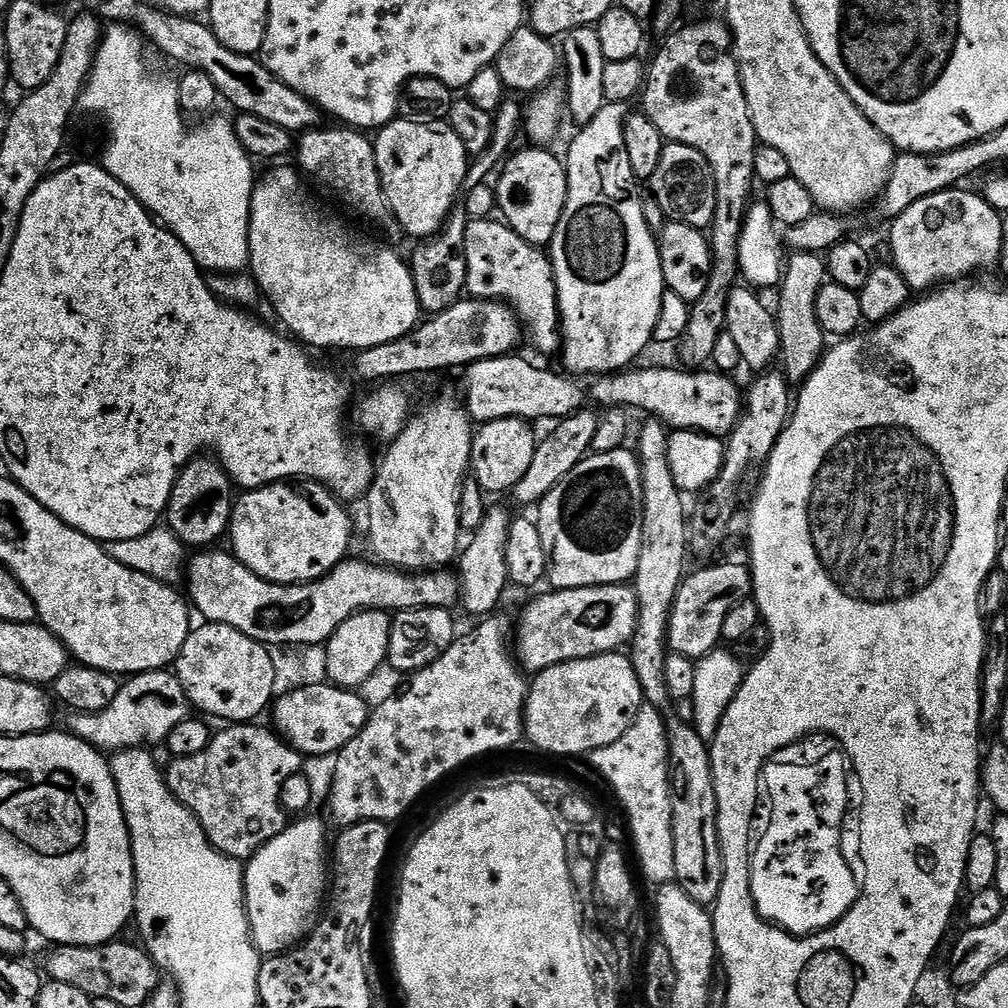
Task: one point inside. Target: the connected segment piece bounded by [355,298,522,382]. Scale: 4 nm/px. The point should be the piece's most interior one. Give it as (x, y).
(469, 330)

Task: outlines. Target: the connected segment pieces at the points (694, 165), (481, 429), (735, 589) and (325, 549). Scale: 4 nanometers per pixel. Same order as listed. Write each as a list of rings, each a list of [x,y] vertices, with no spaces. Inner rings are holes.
[[[665,143],[658,170],[654,170],[650,181],[650,195],[662,206],[668,220],[677,220],[686,226],[707,229],[716,209],[716,179],[707,158],[698,150],[685,144]]]
[[[502,418],[481,423],[475,429],[470,472],[486,494],[511,493],[512,488],[526,478],[526,470],[530,470],[530,462],[534,462],[534,450],[538,443],[538,436],[532,433],[532,428],[527,420]]]
[[[747,563],[744,564],[716,564],[713,568],[700,568],[696,573],[685,575],[680,583],[678,594],[674,598],[674,606],[668,622],[668,647],[671,651],[689,656],[694,661],[699,661],[701,656],[713,651],[716,643],[722,640],[722,622],[726,622],[726,614],[738,606],[738,602],[752,596],[752,574]]]
[[[300,478],[295,482],[277,482],[262,488],[253,488],[243,495],[232,506],[230,548],[236,559],[241,560],[251,572],[258,574],[258,578],[275,584],[305,584],[322,578],[349,555],[352,520],[344,509],[347,507],[324,485]]]

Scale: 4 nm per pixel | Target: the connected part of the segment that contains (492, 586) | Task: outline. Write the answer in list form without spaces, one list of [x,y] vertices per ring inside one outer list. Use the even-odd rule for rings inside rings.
[[[489,507],[482,518],[482,526],[471,533],[472,540],[459,553],[458,575],[460,578],[460,604],[475,618],[484,618],[495,613],[504,596],[504,591],[510,588],[508,567],[506,566],[506,542],[510,542],[510,526],[514,516],[504,508]]]

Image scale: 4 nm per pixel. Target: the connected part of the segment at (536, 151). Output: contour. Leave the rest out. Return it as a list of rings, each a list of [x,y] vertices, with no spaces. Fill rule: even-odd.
[[[528,146],[525,152],[513,151],[499,173],[500,181],[494,184],[496,206],[503,223],[514,229],[526,242],[541,246],[551,245],[568,193],[565,161],[548,151],[552,150],[540,146]]]

